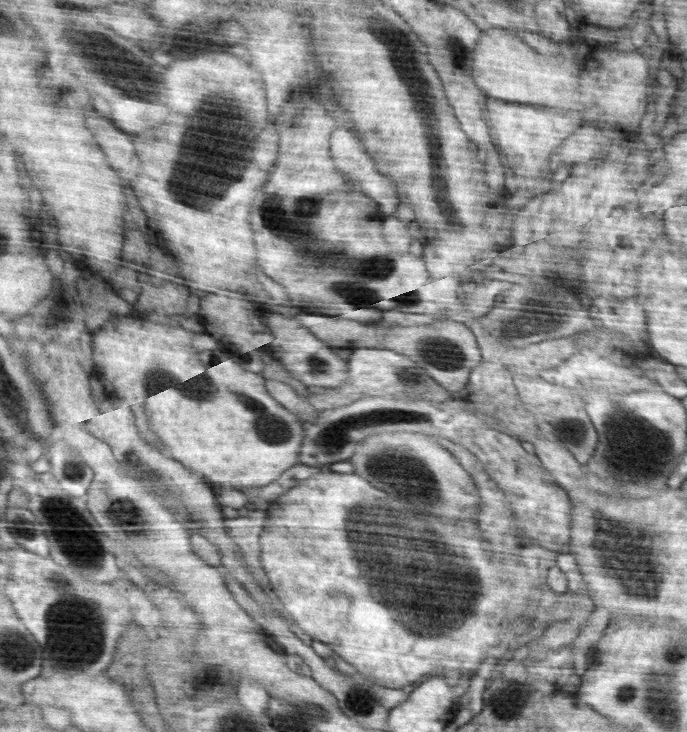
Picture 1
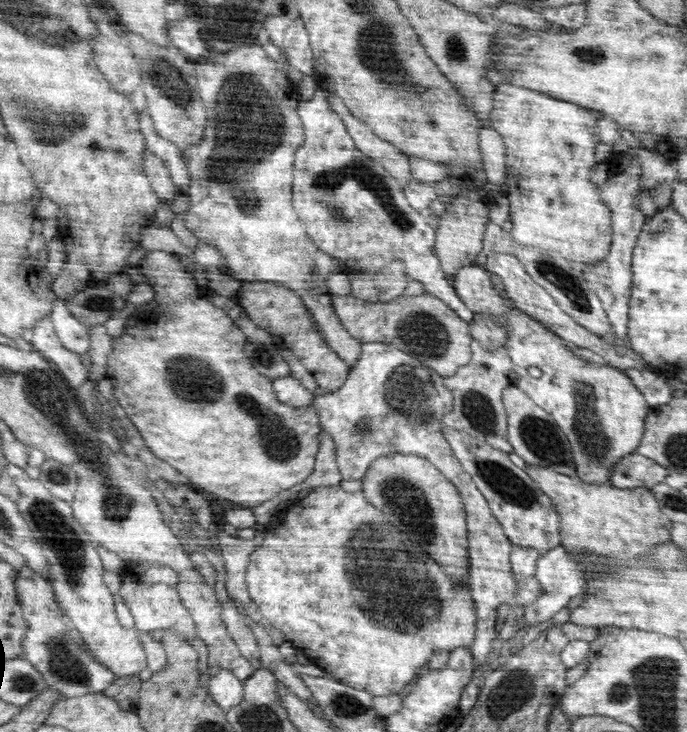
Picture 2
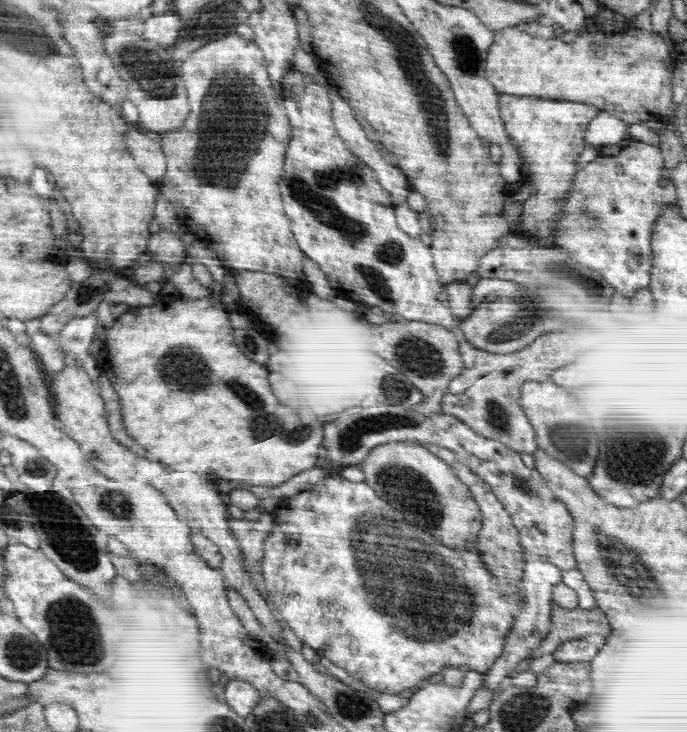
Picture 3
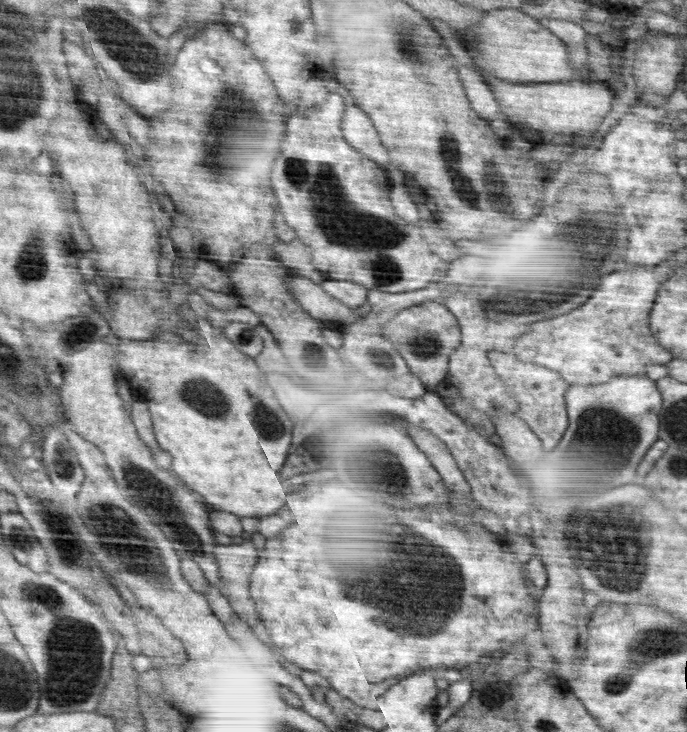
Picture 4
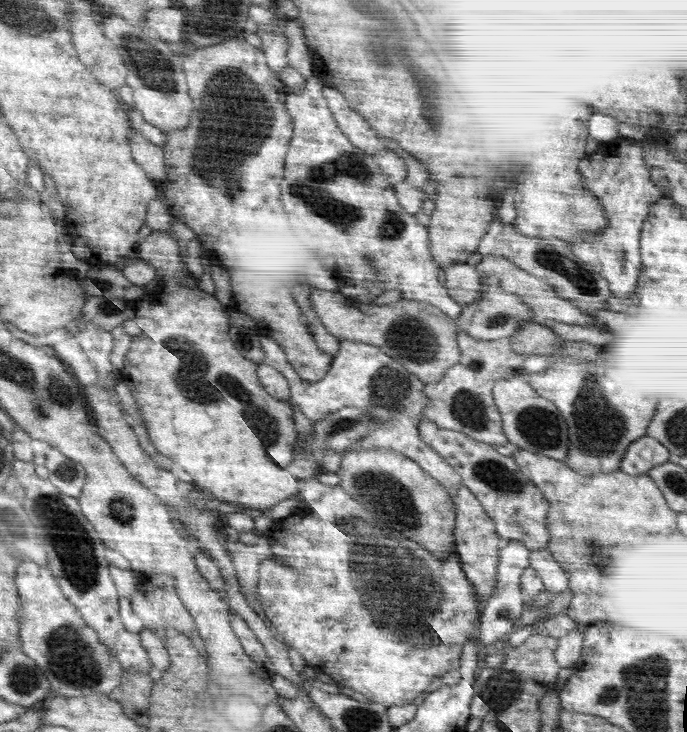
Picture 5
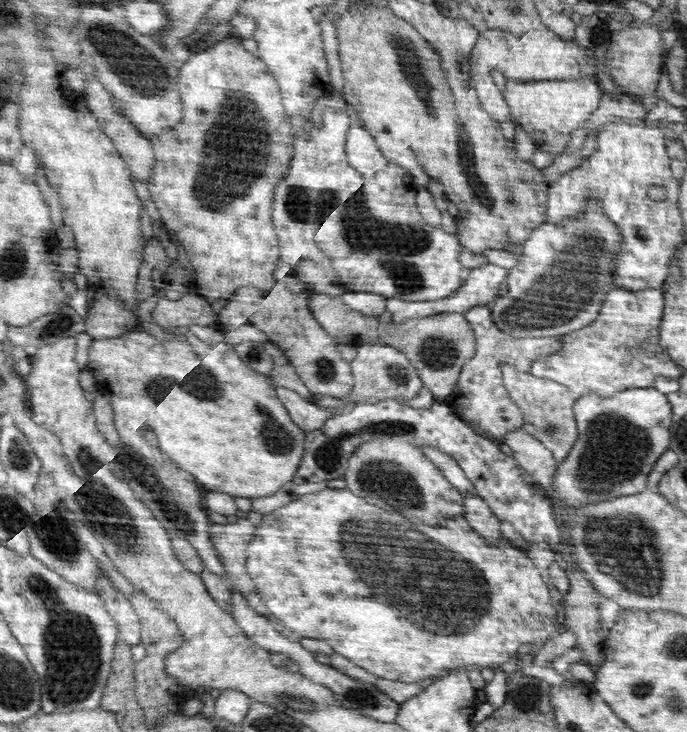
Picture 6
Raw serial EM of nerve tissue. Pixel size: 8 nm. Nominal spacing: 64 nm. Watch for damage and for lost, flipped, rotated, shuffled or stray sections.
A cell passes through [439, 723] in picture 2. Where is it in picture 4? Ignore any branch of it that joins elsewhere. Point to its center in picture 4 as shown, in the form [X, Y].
[405, 715]

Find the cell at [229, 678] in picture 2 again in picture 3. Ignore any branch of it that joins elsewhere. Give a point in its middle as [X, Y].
[241, 696]

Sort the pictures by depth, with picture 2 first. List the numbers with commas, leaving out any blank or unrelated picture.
2, 5, 3, 1, 6, 4

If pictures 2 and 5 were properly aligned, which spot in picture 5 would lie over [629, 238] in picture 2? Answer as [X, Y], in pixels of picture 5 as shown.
[632, 222]

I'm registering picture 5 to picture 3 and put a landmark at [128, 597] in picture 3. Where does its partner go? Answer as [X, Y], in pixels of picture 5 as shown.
[128, 619]

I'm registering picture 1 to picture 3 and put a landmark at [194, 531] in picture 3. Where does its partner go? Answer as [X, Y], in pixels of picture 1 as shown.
[195, 532]

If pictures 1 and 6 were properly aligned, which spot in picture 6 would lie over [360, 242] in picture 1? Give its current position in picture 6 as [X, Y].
[401, 211]

